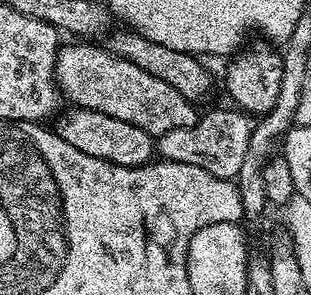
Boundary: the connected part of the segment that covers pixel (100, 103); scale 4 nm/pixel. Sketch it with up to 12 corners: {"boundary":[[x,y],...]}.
{"boundary":[[91,41],[55,57],[74,106],[153,137],[197,122],[173,85]]}

